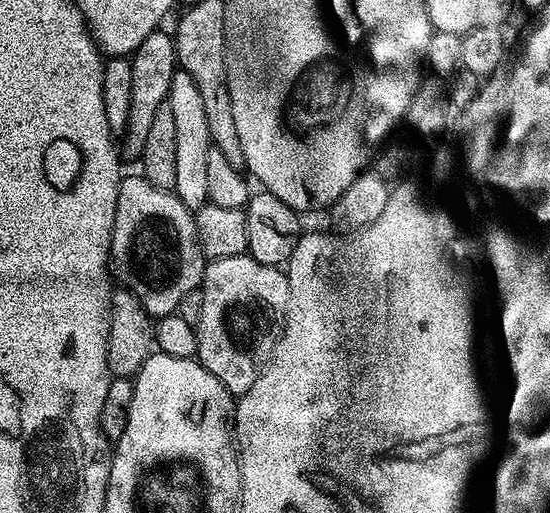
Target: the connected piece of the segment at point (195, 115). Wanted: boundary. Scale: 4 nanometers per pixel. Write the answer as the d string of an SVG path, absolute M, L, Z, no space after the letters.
M177 68L174 79L170 79L170 91L166 104L174 115L175 128L175 170L174 192L183 205L190 210L201 209L209 204L206 191L206 163L208 151L213 149L210 127L206 124L206 111L202 104L202 95L194 87L194 79L186 71Z

